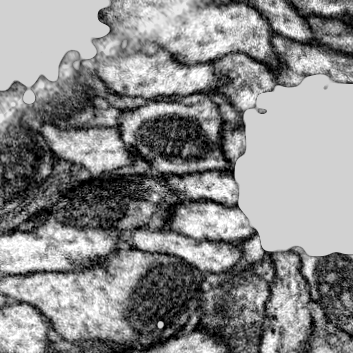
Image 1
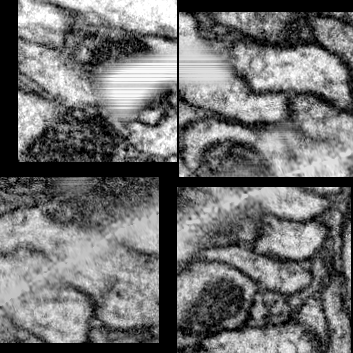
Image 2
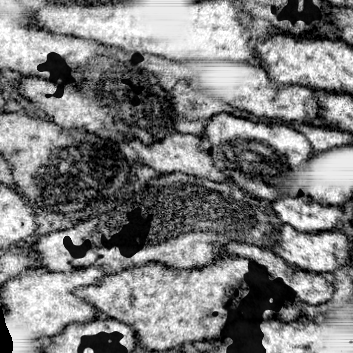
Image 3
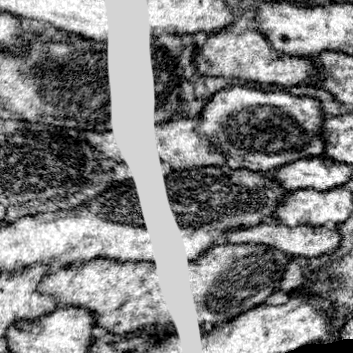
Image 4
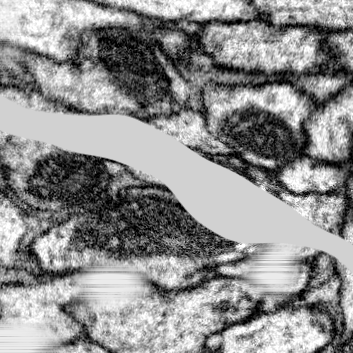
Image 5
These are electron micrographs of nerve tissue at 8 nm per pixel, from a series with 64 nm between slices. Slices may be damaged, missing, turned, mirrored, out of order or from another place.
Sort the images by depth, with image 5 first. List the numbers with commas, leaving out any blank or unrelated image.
5, 3, 2, 4, 1

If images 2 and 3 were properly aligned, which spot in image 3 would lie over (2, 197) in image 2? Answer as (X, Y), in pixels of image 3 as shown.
(33, 219)

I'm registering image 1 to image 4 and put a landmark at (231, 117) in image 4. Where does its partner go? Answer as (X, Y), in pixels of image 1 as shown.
(157, 127)

